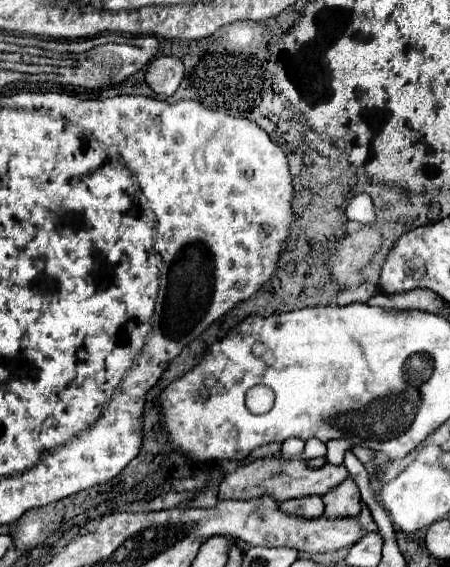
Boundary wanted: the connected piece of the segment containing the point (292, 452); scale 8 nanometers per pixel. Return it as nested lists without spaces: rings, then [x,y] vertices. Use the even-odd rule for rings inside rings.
[[[291,437],[283,443],[283,449],[281,449],[281,457],[283,459],[295,459],[303,453],[303,447],[305,447],[305,441],[299,439],[299,437]]]

